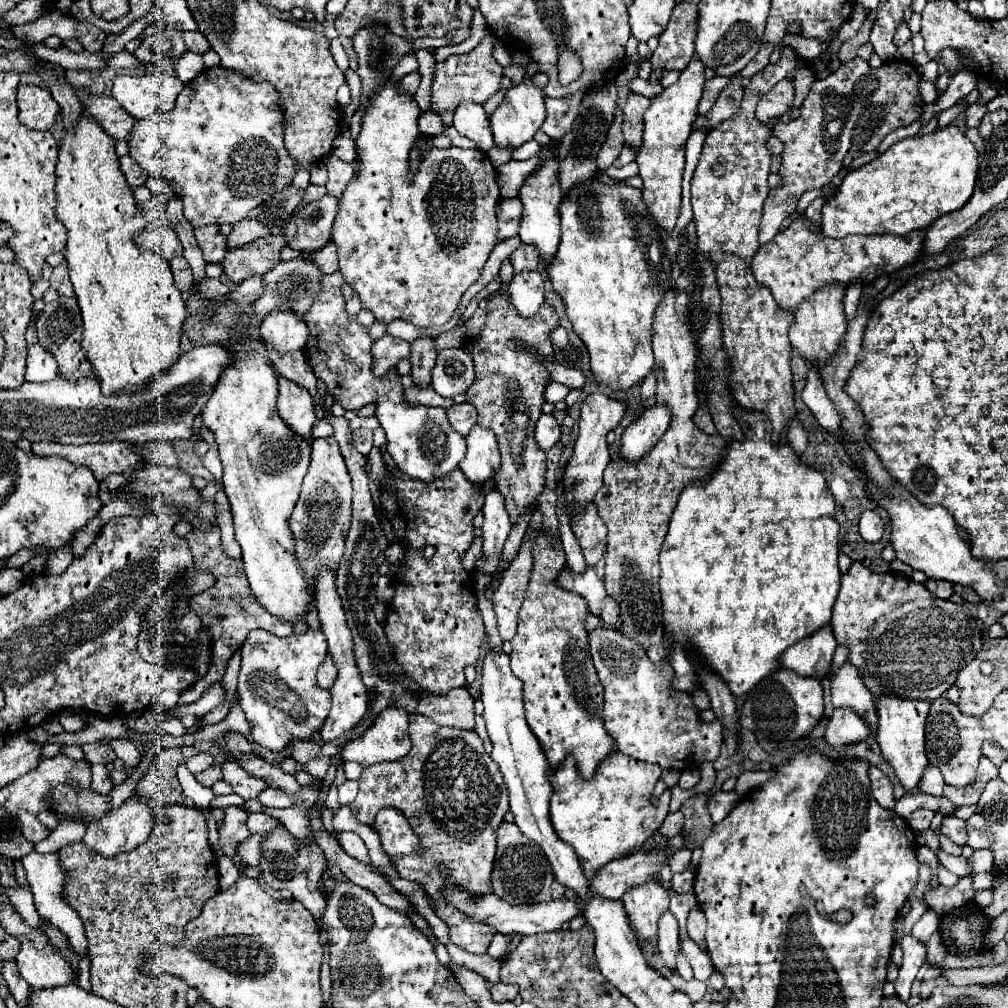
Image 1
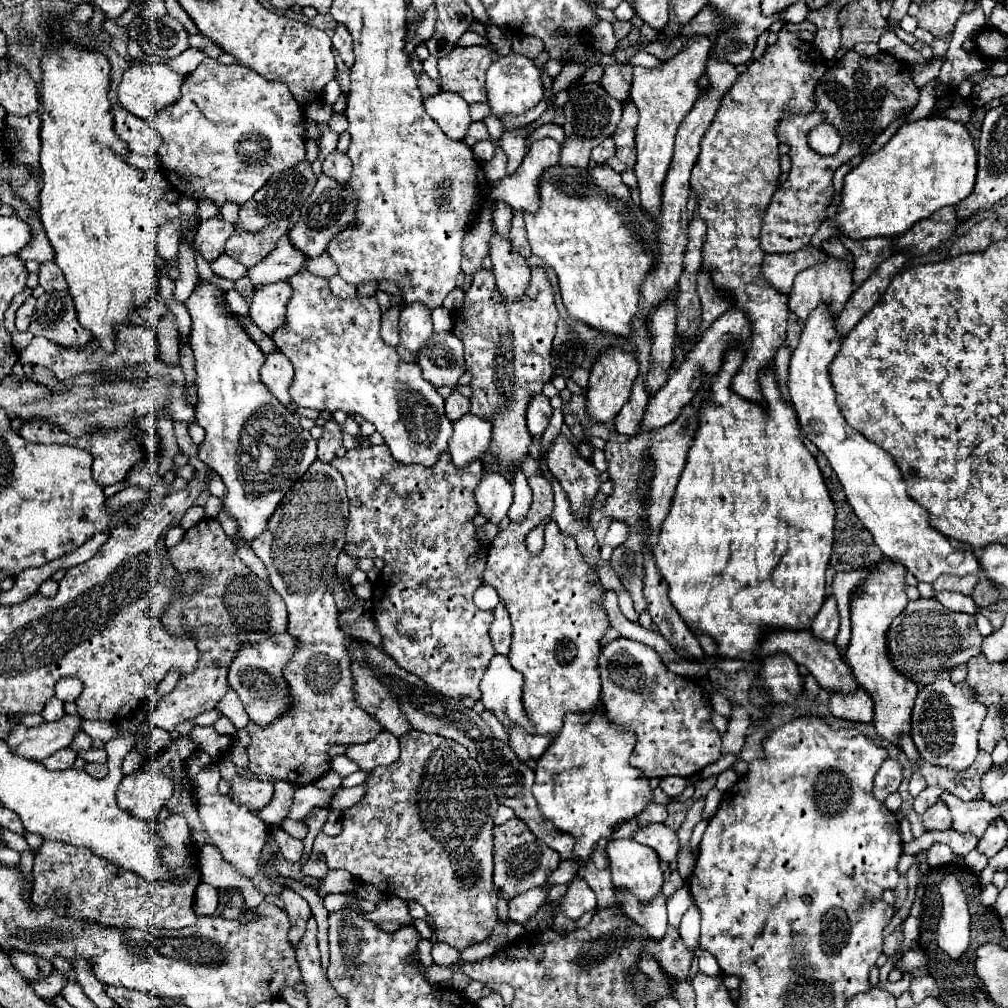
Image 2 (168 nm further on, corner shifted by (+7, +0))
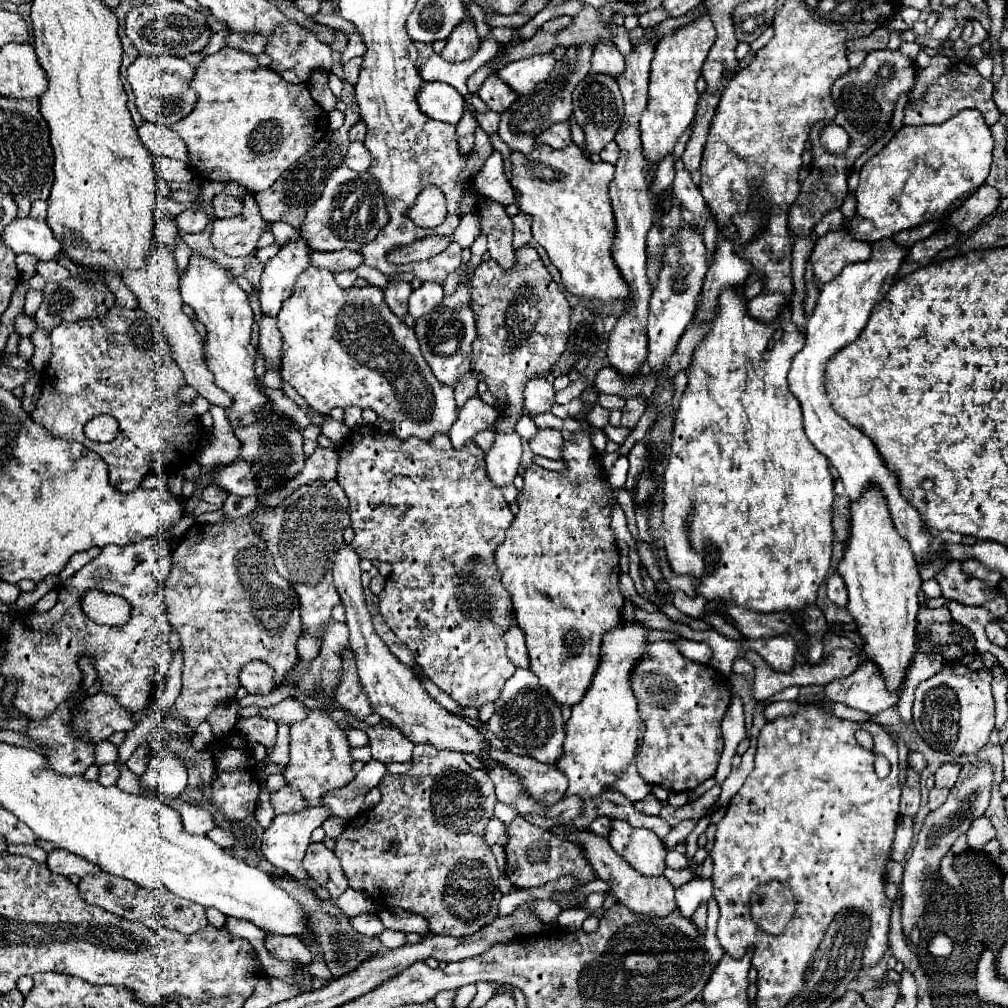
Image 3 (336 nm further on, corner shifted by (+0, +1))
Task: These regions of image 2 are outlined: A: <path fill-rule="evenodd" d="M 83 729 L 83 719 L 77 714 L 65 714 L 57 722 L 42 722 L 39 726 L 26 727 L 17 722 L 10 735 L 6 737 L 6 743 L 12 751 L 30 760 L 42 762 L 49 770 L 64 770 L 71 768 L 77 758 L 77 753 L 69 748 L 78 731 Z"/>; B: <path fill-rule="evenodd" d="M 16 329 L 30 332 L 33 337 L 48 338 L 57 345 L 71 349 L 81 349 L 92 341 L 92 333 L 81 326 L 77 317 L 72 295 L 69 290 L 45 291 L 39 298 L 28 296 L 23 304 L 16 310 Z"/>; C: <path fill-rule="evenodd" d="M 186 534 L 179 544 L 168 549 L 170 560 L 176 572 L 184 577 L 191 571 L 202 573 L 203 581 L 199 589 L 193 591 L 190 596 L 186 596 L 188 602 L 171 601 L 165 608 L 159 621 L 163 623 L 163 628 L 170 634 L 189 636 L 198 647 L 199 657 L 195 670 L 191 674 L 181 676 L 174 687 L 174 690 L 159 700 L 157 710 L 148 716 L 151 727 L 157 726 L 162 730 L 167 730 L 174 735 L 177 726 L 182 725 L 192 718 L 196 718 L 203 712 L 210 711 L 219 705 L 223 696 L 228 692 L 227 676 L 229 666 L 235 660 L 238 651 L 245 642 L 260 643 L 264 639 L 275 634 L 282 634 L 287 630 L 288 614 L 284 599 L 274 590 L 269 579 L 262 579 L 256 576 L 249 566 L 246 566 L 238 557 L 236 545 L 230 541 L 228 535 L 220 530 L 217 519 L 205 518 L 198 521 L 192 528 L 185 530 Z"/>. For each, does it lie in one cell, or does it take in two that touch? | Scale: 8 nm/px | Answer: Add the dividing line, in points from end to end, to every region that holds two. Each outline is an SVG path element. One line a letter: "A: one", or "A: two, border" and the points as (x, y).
A: two, border (68, 748), (58, 749), (41, 761)
B: two, border (35, 299), (31, 315), (27, 330)
C: one

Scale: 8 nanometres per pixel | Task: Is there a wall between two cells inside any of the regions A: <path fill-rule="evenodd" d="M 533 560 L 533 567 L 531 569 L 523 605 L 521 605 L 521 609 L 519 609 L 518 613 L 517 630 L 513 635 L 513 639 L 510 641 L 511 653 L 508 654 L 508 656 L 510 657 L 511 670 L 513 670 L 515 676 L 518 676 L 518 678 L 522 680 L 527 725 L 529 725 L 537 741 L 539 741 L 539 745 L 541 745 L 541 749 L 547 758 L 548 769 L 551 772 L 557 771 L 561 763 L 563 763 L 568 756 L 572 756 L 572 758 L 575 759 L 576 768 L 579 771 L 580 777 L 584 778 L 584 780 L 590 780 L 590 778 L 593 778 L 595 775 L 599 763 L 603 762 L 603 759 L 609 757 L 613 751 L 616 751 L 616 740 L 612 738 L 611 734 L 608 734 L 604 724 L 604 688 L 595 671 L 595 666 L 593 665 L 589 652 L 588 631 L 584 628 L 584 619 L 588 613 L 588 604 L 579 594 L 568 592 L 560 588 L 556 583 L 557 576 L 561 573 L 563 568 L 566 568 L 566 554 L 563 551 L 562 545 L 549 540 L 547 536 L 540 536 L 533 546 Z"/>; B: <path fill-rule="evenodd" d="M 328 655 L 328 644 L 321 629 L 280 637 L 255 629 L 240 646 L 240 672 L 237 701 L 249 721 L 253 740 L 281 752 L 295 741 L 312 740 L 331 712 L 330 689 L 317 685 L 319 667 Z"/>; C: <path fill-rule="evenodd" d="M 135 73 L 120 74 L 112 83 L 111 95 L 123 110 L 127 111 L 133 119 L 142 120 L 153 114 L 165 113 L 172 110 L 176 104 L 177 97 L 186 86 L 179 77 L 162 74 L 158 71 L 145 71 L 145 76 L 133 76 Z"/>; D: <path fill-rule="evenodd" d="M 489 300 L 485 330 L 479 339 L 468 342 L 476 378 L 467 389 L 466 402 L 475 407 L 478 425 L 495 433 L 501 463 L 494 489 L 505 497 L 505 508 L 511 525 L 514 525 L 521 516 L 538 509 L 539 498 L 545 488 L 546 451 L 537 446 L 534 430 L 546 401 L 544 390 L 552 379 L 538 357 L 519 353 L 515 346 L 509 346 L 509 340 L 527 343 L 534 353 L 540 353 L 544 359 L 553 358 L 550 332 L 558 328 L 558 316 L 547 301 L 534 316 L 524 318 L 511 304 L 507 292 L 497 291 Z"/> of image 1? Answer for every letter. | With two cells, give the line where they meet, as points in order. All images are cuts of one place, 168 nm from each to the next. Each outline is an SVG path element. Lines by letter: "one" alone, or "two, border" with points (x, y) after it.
A: one
B: one
C: one
D: one

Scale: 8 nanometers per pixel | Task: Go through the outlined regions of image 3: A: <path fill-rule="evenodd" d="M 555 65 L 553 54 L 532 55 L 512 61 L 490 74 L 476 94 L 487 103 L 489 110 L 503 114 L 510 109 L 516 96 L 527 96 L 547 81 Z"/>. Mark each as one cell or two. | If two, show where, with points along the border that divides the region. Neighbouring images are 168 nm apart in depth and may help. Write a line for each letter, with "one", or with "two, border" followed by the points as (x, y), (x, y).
A: two, border (494, 73), (505, 84), (516, 95)

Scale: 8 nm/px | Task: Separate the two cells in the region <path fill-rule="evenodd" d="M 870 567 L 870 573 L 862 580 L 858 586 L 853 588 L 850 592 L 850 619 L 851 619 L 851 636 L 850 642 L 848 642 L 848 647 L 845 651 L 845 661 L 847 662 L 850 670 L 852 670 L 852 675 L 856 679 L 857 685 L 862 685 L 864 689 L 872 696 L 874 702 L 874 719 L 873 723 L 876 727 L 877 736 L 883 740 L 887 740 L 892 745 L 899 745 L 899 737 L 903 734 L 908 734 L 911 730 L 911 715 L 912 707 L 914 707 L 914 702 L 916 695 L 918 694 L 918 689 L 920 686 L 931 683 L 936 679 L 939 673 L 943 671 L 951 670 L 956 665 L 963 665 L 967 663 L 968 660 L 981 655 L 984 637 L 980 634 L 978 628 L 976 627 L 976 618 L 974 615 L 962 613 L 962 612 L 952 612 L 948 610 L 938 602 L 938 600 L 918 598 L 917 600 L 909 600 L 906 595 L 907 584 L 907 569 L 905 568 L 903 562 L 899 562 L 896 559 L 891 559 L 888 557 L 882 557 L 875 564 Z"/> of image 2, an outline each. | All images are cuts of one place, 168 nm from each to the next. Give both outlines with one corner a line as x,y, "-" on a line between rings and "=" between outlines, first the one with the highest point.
882,557
870,567
870,573
850,592
851,636
845,651
847,662
857,685
862,685
872,696
874,702
874,719
877,736
892,745
899,745
899,737
911,730
912,707
919,686
909,681
893,667
889,655
888,631
909,599
906,595
907,569
903,562
=
922,597
909,600
888,631
893,667
908,677
909,681
917,682
919,687
931,683
939,673
981,655
984,637
976,626
974,615
952,612
938,600

